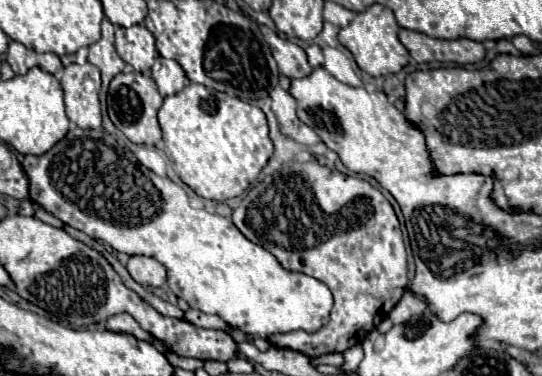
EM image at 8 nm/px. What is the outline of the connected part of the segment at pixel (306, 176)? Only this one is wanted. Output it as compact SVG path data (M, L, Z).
M310 160L310 162L292 162L292 166L284 166L282 170L274 172L272 176L266 176L258 186L254 186L246 198L242 198L240 206L232 212L232 222L234 226L254 244L260 244L264 250L268 250L270 254L276 256L276 260L280 262L280 266L284 270L290 270L290 272L302 272L306 276L312 276L316 280L320 280L322 284L326 284L334 296L334 304L332 304L332 310L330 310L330 322L324 324L320 330L316 332L304 332L304 330L296 330L296 332L286 332L286 334L272 334L268 340L272 346L278 346L278 348L290 348L290 350L296 350L296 352L302 352L306 354L308 358L318 358L318 356L324 356L324 354L330 354L330 352L344 352L348 348L352 348L352 344L360 344L364 340L364 336L374 330L388 314L390 310L398 304L398 300L402 298L402 294L406 292L408 288L408 268L406 268L406 250L404 250L404 242L402 242L402 230L400 230L400 222L394 214L394 208L392 204L382 196L380 190L376 190L374 186L370 186L366 180L358 178L358 176L350 176L350 174L342 174L338 170L330 170L326 166L320 166L316 160Z

